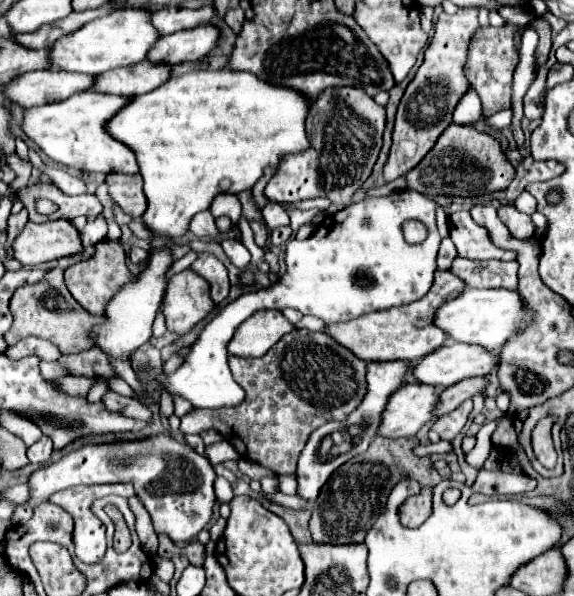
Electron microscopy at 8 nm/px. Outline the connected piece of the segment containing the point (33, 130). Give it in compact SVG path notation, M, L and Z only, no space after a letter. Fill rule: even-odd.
M78 92L62 102L52 102L46 106L36 106L24 110L24 118L20 122L22 132L30 138L48 158L86 172L122 172L122 174L138 174L138 164L134 152L110 138L106 134L104 124L110 120L130 98L112 96L112 94L96 94L96 92Z

